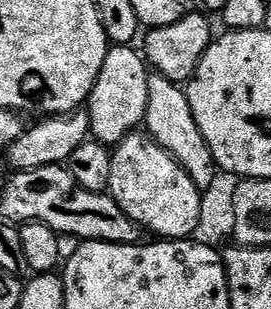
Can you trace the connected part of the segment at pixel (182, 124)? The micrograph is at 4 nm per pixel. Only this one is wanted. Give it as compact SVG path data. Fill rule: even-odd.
M158 73L148 74L147 84L149 85L149 105L143 118L146 134L165 149L165 153L173 156L193 177L193 185L201 189L207 189L215 183L217 168L215 158L209 149L209 141L201 137L201 129L197 129L197 117L193 117L193 109L187 100L187 92L180 84L169 81L164 75Z

